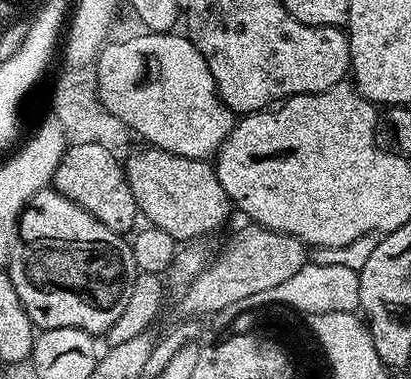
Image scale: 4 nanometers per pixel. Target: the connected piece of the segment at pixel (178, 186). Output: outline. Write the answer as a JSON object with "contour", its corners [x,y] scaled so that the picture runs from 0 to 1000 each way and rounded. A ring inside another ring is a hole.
{"contour":[[[365,385],[350,393],[304,422],[309,478],[345,578],[350,570],[370,602],[421,617],[431,639],[474,639],[482,623],[528,609],[567,559],[567,541],[538,501],[521,441],[504,422],[450,417]]]}

